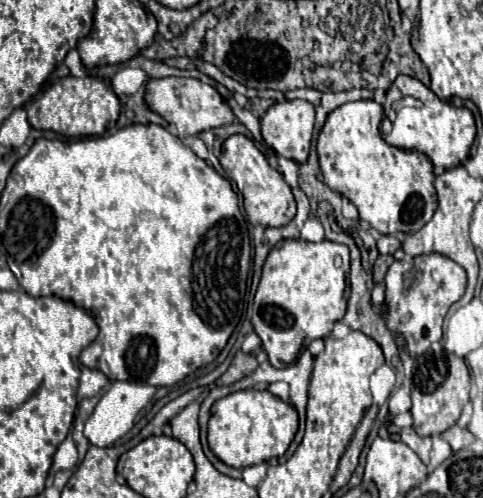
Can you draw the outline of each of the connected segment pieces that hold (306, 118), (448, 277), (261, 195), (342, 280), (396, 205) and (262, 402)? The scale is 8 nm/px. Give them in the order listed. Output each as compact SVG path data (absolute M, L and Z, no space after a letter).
M284 100L272 104L260 118L262 138L280 156L302 164L310 152L314 108L306 100Z
M428 254L428 256L416 256L416 258L404 258L396 260L386 274L386 298L384 306L386 310L380 312L384 318L388 330L396 338L398 334L404 338L406 346L404 350L416 358L424 354L430 344L438 342L442 338L442 320L448 312L448 308L460 300L464 294L466 284L466 272L452 260L440 254Z
M234 134L226 138L222 146L222 154L220 154L220 164L230 176L230 180L236 182L240 194L244 196L244 210L250 224L254 226L260 224L264 228L268 226L280 228L294 218L296 202L294 202L290 186L284 182L282 174L268 164L264 154L252 144L252 140L248 140L242 134Z
M280 240L268 254L266 264L262 268L262 280L258 284L254 296L254 312L252 312L252 326L262 340L264 350L268 352L270 364L274 368L286 368L296 356L308 348L308 344L316 338L324 338L334 322L342 320L346 314L346 258L348 246L338 244L332 240L322 240L318 244L306 240Z
M356 100L346 102L336 112L330 112L316 144L320 170L324 176L324 184L332 190L346 196L356 208L362 222L368 222L370 228L380 234L396 234L396 232L416 232L420 230L436 212L436 188L434 188L434 172L432 162L422 152L406 152L386 144L380 136L380 122L384 118L384 110L374 100Z
M240 390L212 404L208 422L208 446L216 458L234 468L246 468L282 456L298 430L298 414L292 404L272 396L268 390Z

